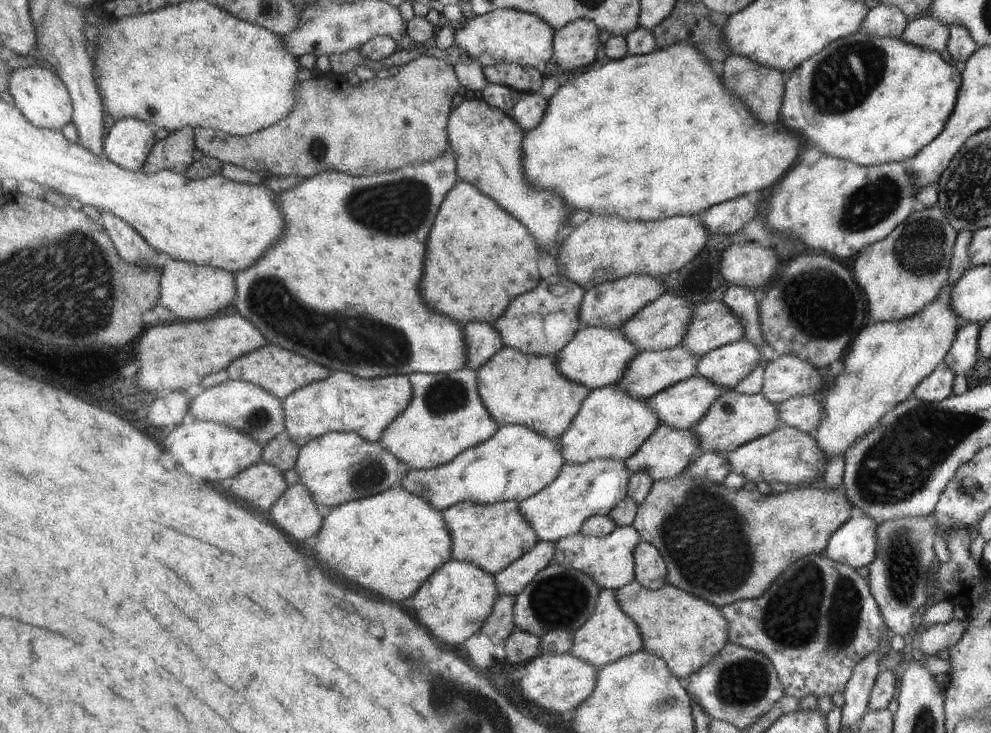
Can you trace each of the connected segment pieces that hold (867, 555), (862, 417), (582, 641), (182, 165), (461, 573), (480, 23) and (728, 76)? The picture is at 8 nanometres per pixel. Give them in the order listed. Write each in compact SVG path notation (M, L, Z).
M857 508L852 509L847 522L829 536L823 554L835 564L845 564L853 570L867 566L873 560L877 523L880 522L861 514Z
M957 232L951 260L949 260L947 286L942 290L941 296L935 298L933 302L929 302L927 306L923 306L911 318L891 322L865 323L855 338L851 340L849 348L841 359L843 371L822 385L821 391L817 393L820 397L815 394L819 408L823 408L823 416L819 418L819 426L811 435L813 440L817 442L817 446L821 448L821 452L825 454L825 462L830 461L835 456L839 457L839 455L845 454L847 448L851 444L855 444L855 440L859 440L861 436L871 432L879 424L879 420L883 420L883 416L887 412L912 395L913 389L919 384L919 381L929 376L935 370L935 366L942 362L943 356L949 353L949 346L951 346L955 332L961 325L957 314L949 306L949 288L968 269L967 246L969 246L969 240L971 240L970 232Z
M602 590L595 614L585 623L585 626L574 632L573 644L570 653L581 660L586 660L589 664L594 664L598 669L639 652L645 646L639 625L635 624L633 618L627 616L627 613L623 612L623 608L619 606L616 590Z
M183 129L170 133L168 137L155 144L142 170L145 173L162 170L187 172L189 166L193 164L193 150L195 150L193 134Z
M450 560L438 568L431 580L423 584L417 596L411 602L411 608L417 612L419 620L431 628L431 634L441 642L459 646L469 640L473 634L481 630L494 611L495 602L499 597L495 575L485 572L479 565L469 562Z
M499 9L484 15L475 15L472 19L463 21L455 32L455 44L463 48L469 56L469 61L480 63L483 67L497 63L511 63L526 67L543 66L554 59L554 38L556 30L546 20L539 16L515 9Z
M728 54L726 59L717 66L719 80L730 92L743 102L743 106L751 112L751 116L759 121L759 124L778 124L777 110L783 96L783 73L774 68L765 68L755 61L747 60L747 57Z

